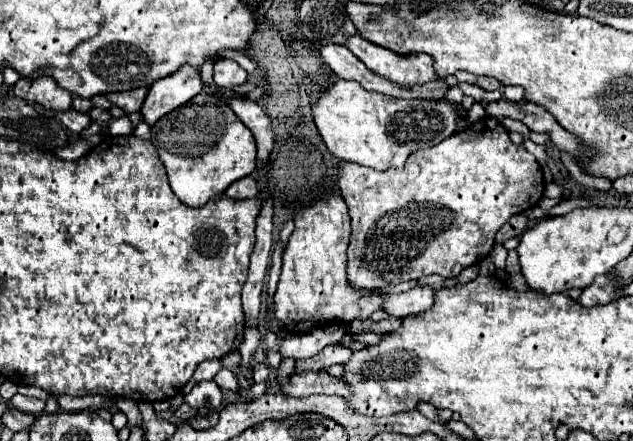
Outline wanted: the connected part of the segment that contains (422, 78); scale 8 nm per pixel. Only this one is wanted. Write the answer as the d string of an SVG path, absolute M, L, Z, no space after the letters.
M360 34L350 36L346 40L346 48L374 74L390 80L396 86L412 88L442 80L434 70L434 58L430 58L428 54L396 54L388 48L372 44Z

